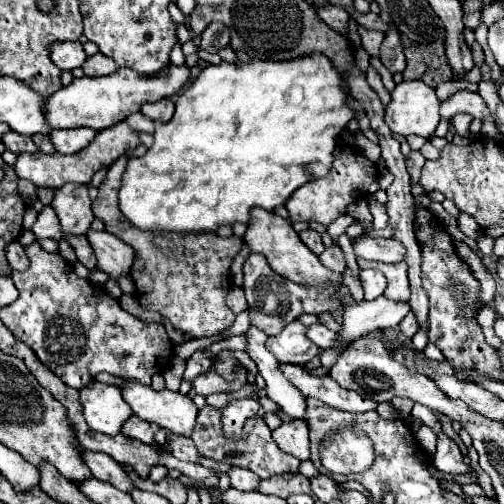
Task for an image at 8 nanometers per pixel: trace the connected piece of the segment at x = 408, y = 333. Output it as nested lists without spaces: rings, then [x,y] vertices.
[[[407,313],[407,317],[403,319],[403,323],[399,323],[399,329],[401,329],[401,333],[403,333],[407,339],[411,339],[411,337],[419,331],[419,323],[417,323],[415,315],[413,315],[413,313]]]

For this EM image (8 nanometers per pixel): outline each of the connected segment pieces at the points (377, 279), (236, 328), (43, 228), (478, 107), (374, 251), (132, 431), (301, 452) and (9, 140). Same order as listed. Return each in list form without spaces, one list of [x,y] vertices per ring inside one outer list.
[[[363,269],[359,273],[359,277],[361,277],[361,285],[363,285],[367,301],[383,295],[387,281],[385,281],[385,277],[379,271],[375,271],[375,269]]]
[[[243,311],[241,315],[237,315],[237,319],[235,319],[235,325],[231,327],[231,329],[227,329],[225,331],[225,335],[243,335],[247,329],[251,327],[251,323],[249,323],[249,313],[247,311]]]
[[[51,205],[43,207],[43,211],[39,213],[39,217],[37,217],[37,221],[35,221],[35,225],[33,225],[33,229],[31,229],[31,231],[35,233],[35,237],[37,237],[37,239],[49,237],[49,239],[59,241],[59,239],[63,237],[61,227],[59,227],[59,217],[57,217],[57,213],[53,211],[53,207],[51,207]]]
[[[457,91],[451,99],[443,101],[443,105],[441,105],[441,117],[443,119],[449,119],[449,117],[453,117],[457,113],[469,113],[473,117],[483,119],[487,123],[487,131],[483,131],[483,135],[489,137],[489,139],[495,139],[495,141],[501,139],[499,131],[493,125],[493,119],[489,117],[489,109],[487,109],[487,105],[485,105],[485,101],[483,101],[483,97],[479,93]]]
[[[359,237],[353,239],[353,251],[357,257],[371,259],[371,261],[383,261],[383,263],[397,263],[403,261],[405,249],[395,239],[373,239],[373,237]]]
[[[131,415],[123,427],[121,427],[121,433],[131,437],[131,439],[137,439],[141,443],[153,443],[153,431],[149,427],[147,421],[141,421],[137,415]]]
[[[285,419],[273,431],[273,439],[283,453],[289,453],[299,461],[309,459],[309,427],[305,421]]]
[[[7,131],[5,135],[3,135],[3,143],[5,143],[5,147],[9,149],[9,151],[13,151],[13,153],[37,153],[39,149],[37,149],[37,145],[33,143],[33,139],[31,137],[25,137],[25,135],[17,135],[17,133],[13,133],[13,131]]]

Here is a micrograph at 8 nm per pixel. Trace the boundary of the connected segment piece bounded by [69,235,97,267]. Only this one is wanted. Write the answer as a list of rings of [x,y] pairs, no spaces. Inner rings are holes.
[[[83,235],[83,237],[75,237],[75,239],[71,237],[69,243],[71,243],[71,247],[75,249],[77,259],[79,259],[85,267],[97,267],[97,259],[95,259],[93,249],[91,249],[91,245],[89,245],[89,241],[87,241],[85,235]]]

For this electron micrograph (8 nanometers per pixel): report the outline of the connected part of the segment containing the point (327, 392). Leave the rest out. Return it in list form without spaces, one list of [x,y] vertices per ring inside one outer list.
[[[281,365],[281,371],[305,397],[315,397],[315,399],[327,403],[329,407],[349,411],[349,413],[377,409],[377,403],[373,399],[365,399],[355,391],[347,391],[347,389],[339,387],[329,375],[311,377],[307,369],[295,367],[295,365]]]

